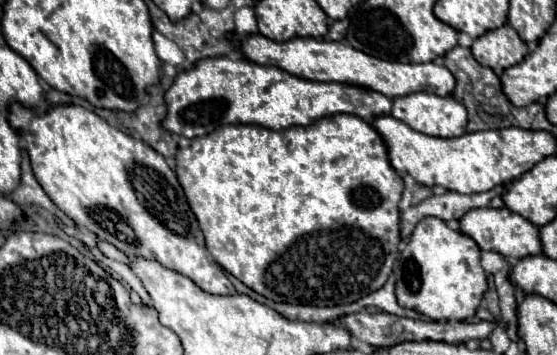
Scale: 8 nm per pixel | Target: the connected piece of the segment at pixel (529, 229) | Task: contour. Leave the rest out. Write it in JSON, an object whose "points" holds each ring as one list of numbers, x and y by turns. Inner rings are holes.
{"points":[[491,207,469,209,463,217,459,217,459,229,461,233,473,237,479,249,485,249,485,251,497,251,511,259,521,259,527,255,541,255,541,241,539,241,539,233,535,225,505,207,503,209,491,209]]}

